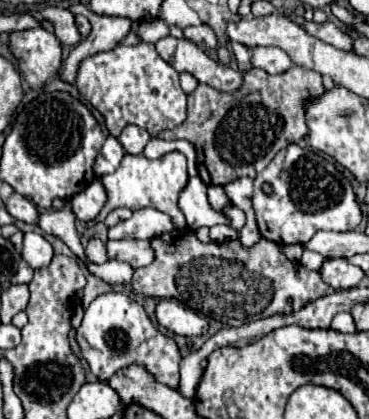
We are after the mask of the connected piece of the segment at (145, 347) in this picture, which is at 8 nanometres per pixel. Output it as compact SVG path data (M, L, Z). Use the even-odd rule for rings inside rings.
M107 292L91 302L91 306L85 310L81 326L77 328L77 342L91 372L101 382L107 382L119 368L137 362L147 366L147 370L155 374L161 384L171 388L177 388L179 384L181 352L177 342L159 332L149 320L145 308L123 292Z

